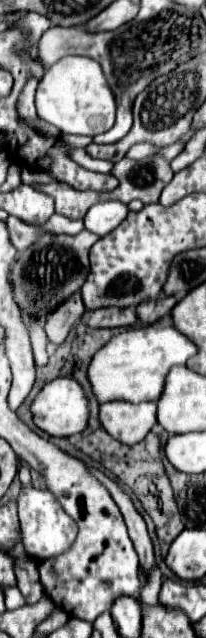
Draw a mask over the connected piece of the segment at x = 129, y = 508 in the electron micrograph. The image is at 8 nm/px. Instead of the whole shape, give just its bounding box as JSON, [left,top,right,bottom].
[88,466,154,574]

